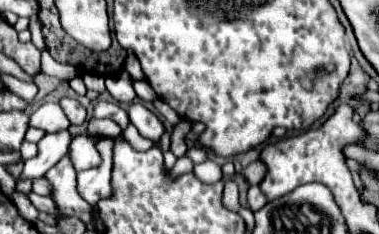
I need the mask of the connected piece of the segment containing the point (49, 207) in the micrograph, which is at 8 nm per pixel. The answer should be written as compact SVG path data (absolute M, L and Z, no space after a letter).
M30 192L28 196L30 196L32 204L34 204L38 210L42 210L42 212L46 212L46 214L56 214L58 206L56 206L56 202L54 202L52 198L48 198L48 196L38 196L38 194L34 194L34 192Z

